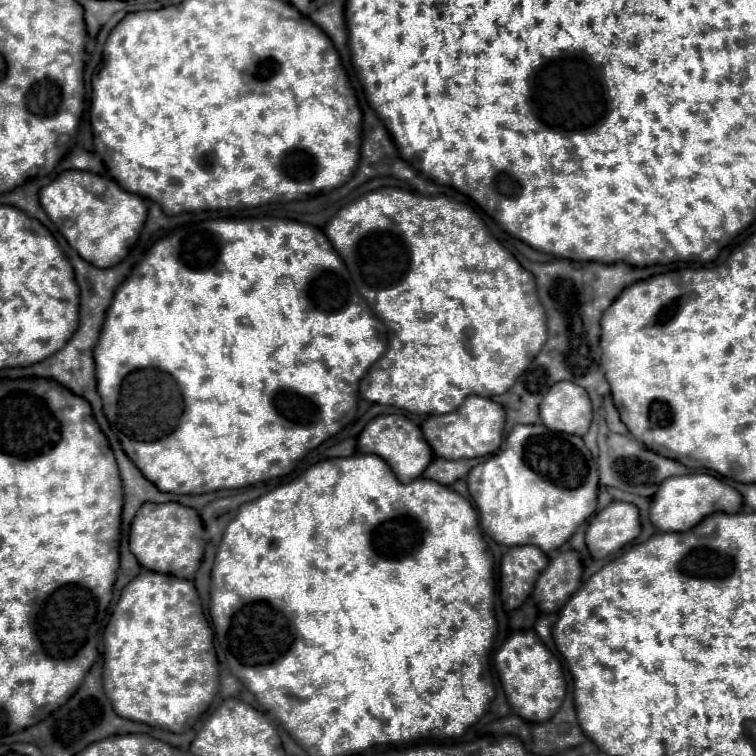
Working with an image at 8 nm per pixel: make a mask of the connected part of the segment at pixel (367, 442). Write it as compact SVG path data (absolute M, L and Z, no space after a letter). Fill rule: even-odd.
M389 414L389 416L373 418L359 434L357 452L359 454L375 454L375 456L383 458L395 472L397 480L403 484L419 478L423 474L423 470L427 468L427 464L433 460L433 452L431 452L429 444L423 440L421 428L403 414Z

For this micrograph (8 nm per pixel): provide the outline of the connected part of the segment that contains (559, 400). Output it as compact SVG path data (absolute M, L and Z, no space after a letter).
M559 382L551 386L539 404L541 422L555 432L567 432L573 436L583 436L589 430L593 412L591 400L583 388L571 382Z

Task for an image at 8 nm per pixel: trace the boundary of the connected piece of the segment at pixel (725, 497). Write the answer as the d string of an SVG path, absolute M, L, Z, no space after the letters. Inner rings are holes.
M709 474L673 476L673 478L667 478L651 498L649 520L659 532L687 532L703 518L715 512L727 512L727 514L739 512L741 504L743 504L741 494L715 476L709 476Z

